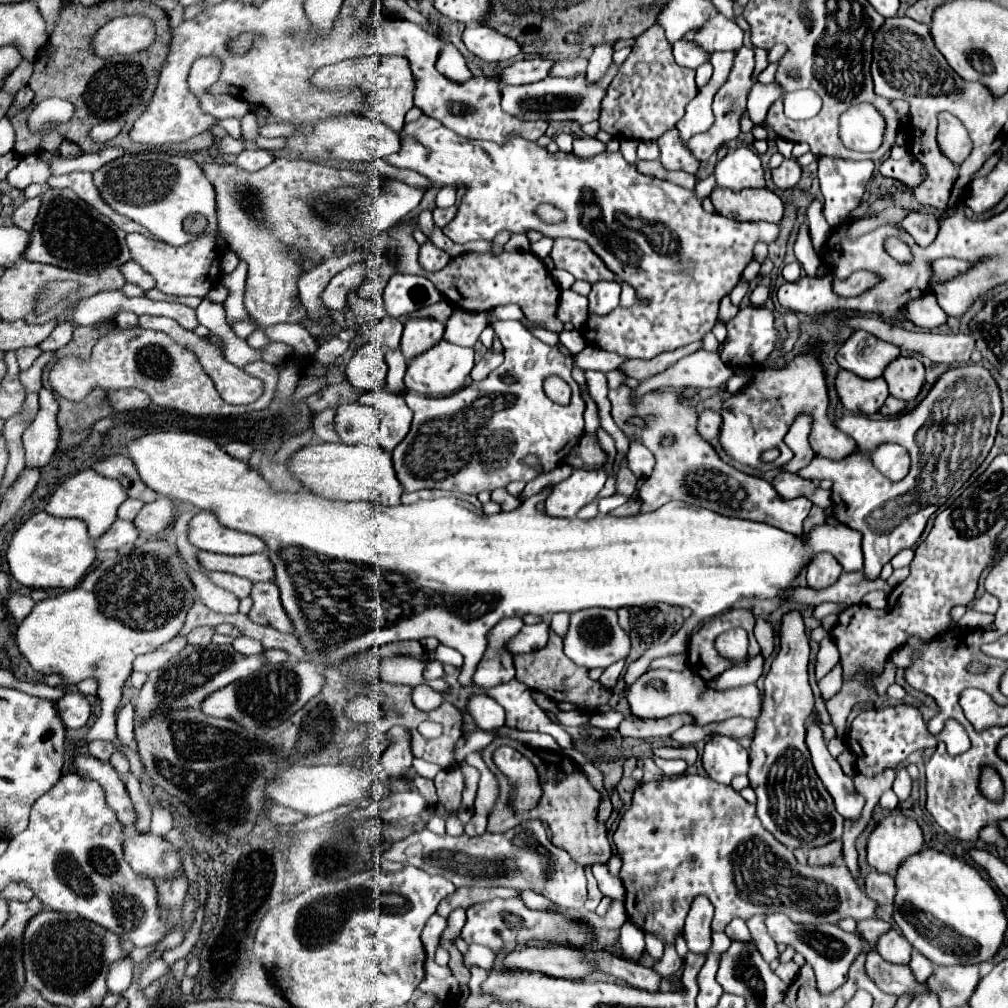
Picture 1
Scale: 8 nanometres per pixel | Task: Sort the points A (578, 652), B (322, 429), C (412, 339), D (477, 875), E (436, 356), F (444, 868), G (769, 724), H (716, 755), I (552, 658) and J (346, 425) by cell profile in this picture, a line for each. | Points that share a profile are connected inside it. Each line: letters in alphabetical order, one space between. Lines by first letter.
A
B
C
D F
E
G
H
I
J

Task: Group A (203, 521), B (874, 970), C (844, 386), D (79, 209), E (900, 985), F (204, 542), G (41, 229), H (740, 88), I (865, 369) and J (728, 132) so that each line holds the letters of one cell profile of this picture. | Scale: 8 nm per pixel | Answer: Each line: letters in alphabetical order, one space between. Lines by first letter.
A F
B E
C
D G
H J
I

